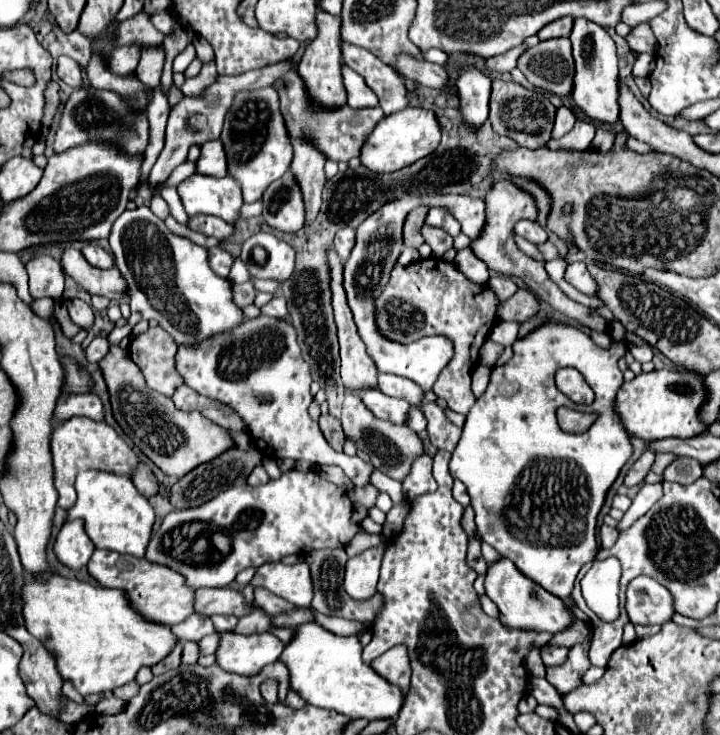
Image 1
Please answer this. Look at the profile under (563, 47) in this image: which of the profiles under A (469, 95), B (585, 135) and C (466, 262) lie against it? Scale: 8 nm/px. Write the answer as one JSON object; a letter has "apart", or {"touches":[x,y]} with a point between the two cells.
{"A":"apart","B":"apart","C":"apart"}

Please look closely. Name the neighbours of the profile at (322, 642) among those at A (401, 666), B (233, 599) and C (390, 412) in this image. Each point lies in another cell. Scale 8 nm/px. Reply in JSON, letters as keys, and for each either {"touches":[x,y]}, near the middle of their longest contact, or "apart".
{"A":{"touches":[386,679]},"B":"apart","C":"apart"}

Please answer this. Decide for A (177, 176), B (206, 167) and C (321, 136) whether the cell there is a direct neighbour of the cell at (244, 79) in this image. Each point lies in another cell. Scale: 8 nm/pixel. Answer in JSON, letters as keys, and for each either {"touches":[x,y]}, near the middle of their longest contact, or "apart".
{"A":{"touches":[172,171]},"B":{"touches":[209,140]},"C":{"touches":[281,76]}}

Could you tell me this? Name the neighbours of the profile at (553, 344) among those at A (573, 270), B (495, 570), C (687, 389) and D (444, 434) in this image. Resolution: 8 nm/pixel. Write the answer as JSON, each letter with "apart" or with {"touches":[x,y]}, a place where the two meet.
{"A":"apart","B":{"touches":[532,579]},"C":{"touches":[616,413]},"D":{"touches":[458,441]}}

